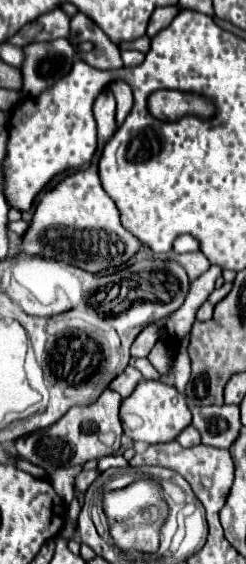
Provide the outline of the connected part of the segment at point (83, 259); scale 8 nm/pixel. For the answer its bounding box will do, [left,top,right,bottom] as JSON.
[20,160,140,274]

